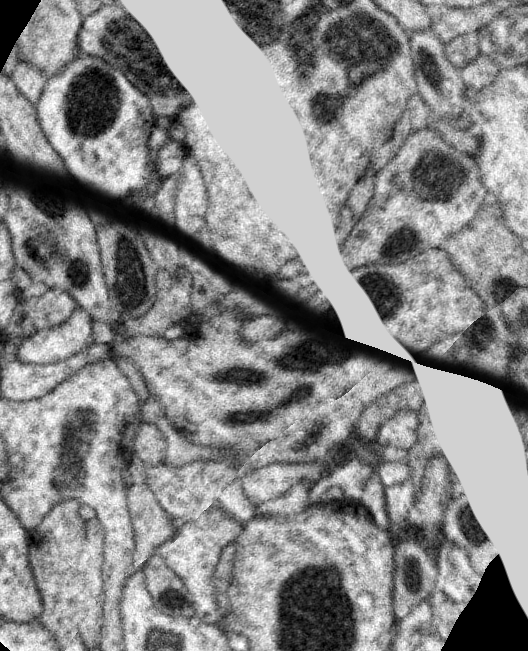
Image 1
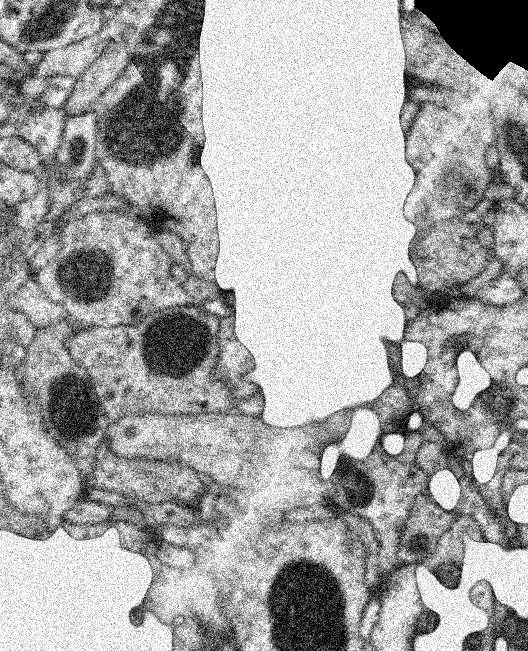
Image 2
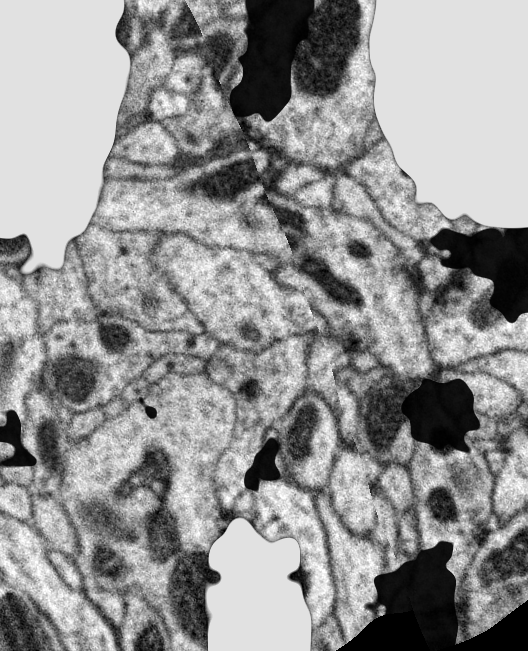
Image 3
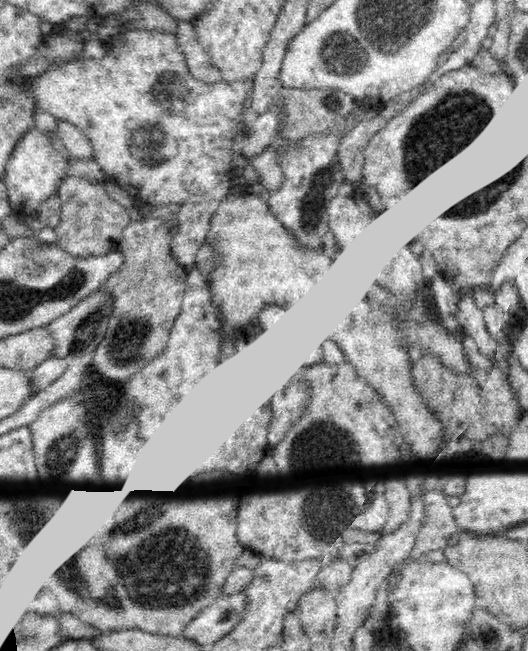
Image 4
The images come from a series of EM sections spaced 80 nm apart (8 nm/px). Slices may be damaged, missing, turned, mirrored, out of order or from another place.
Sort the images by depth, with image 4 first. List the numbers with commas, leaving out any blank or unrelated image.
4, 2, 1, 3

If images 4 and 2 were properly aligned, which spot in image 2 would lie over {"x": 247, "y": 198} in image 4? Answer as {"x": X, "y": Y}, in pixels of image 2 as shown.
{"x": 387, "y": 419}

